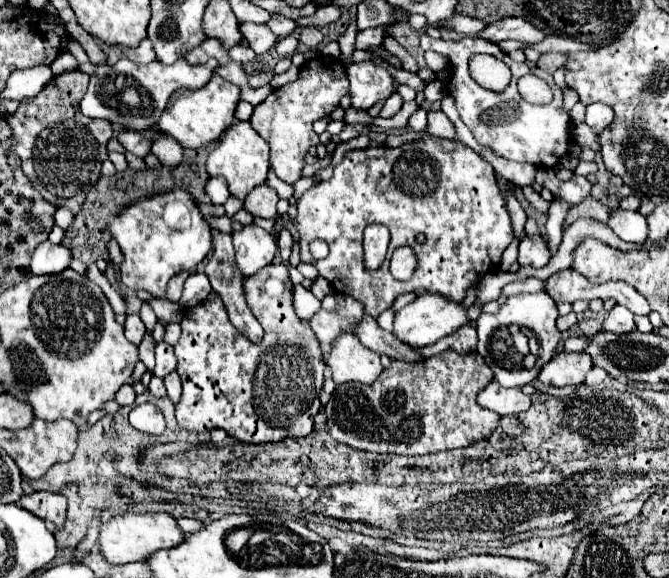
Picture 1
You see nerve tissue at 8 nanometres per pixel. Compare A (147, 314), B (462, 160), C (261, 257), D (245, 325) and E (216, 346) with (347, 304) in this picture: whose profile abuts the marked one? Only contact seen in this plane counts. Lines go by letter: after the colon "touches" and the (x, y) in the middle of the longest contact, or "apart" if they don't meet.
A: apart
B: touches (355, 299)
C: apart
D: apart
E: touches (313, 333)

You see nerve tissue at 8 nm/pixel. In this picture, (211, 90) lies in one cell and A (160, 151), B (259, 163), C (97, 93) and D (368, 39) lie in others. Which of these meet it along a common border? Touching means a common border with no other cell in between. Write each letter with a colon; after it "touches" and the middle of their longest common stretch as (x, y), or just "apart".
A: touches (174, 139)
B: touches (224, 131)
C: touches (178, 90)
D: apart

